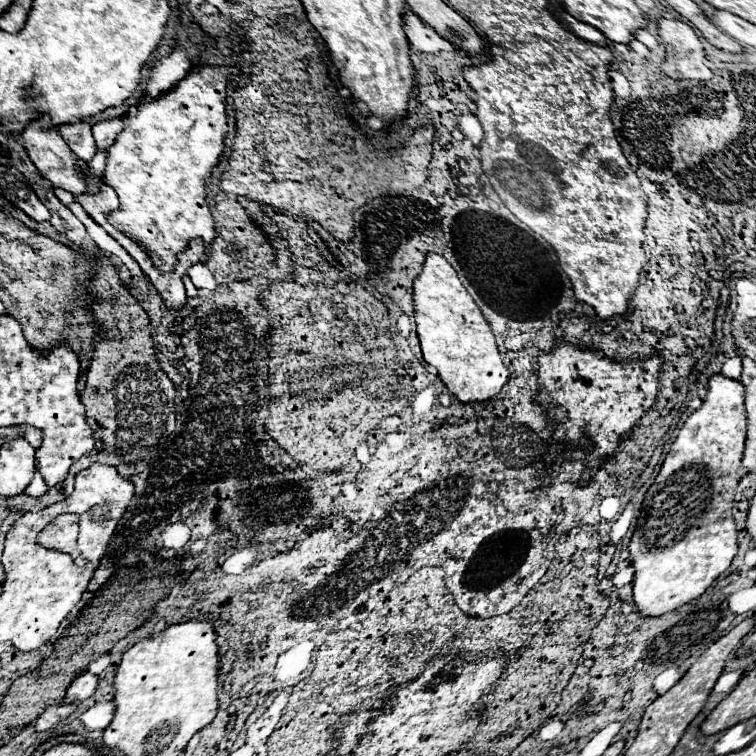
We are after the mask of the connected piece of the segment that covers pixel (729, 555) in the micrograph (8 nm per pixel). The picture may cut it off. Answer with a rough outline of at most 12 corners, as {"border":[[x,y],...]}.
{"border":[[713,375],[647,491],[633,599],[661,617],[737,555],[743,385]]}

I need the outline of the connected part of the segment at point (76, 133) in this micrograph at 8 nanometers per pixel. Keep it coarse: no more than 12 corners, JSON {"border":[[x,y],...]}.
{"border":[[87,123],[59,127],[61,137],[81,161],[95,155]]}

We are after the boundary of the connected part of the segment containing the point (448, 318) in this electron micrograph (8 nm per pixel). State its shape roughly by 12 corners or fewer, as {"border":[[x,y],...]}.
{"border":[[445,257],[413,283],[425,361],[459,401],[495,397],[509,369]]}

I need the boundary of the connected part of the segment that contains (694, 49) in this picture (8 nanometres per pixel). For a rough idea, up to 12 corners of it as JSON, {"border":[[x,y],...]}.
{"border":[[659,19],[671,79],[711,79],[693,27]]}

